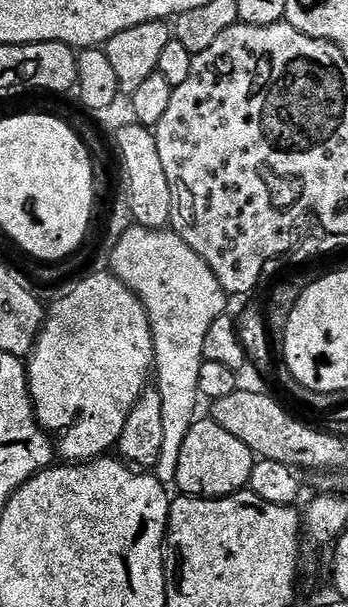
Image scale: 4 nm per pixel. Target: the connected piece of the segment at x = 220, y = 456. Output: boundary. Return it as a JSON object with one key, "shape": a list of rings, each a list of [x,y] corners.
{"shape":[[[209,417],[200,418],[189,429],[185,441],[181,445],[181,457],[177,460],[177,473],[175,474],[174,486],[185,495],[194,495],[196,499],[220,499],[226,495],[232,495],[244,490],[251,482],[253,465],[256,455],[242,441],[237,441],[226,429],[221,429]]]}

